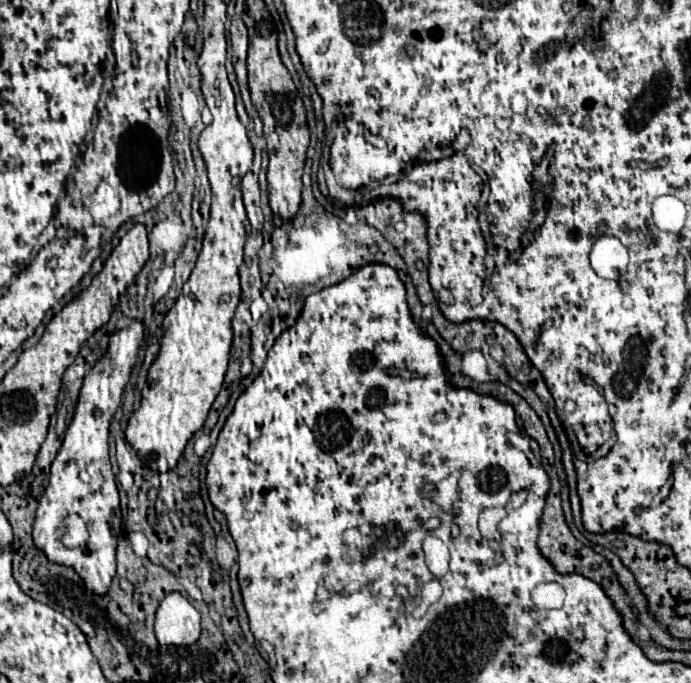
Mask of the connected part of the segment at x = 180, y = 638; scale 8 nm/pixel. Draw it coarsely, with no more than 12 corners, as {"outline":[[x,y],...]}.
{"outline":[[179,592],[159,604],[161,645],[193,645],[199,611]]}

